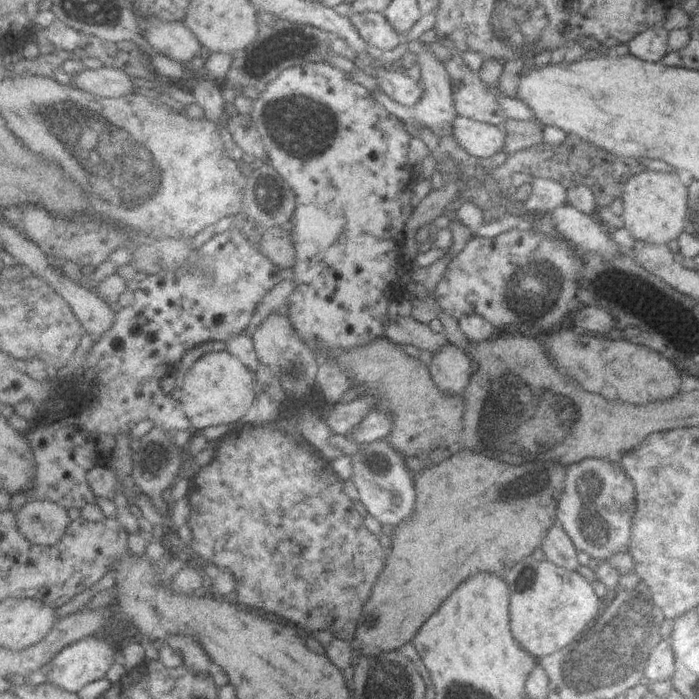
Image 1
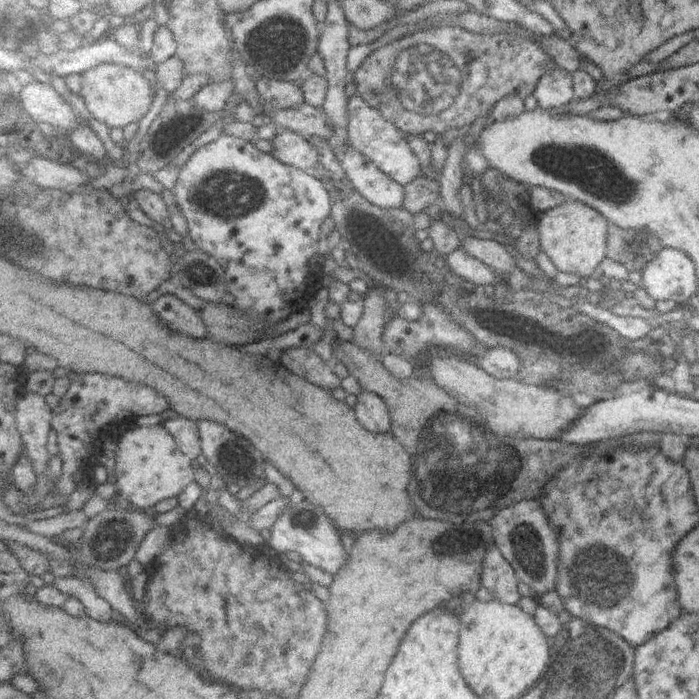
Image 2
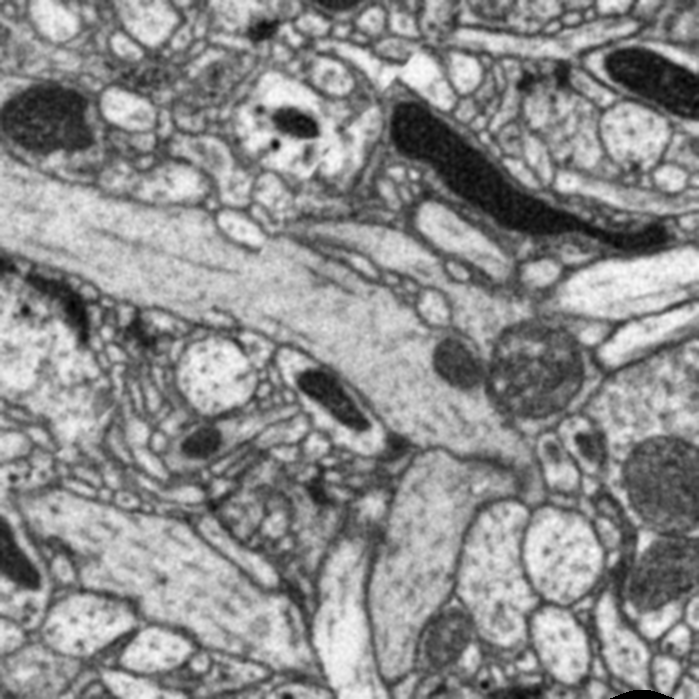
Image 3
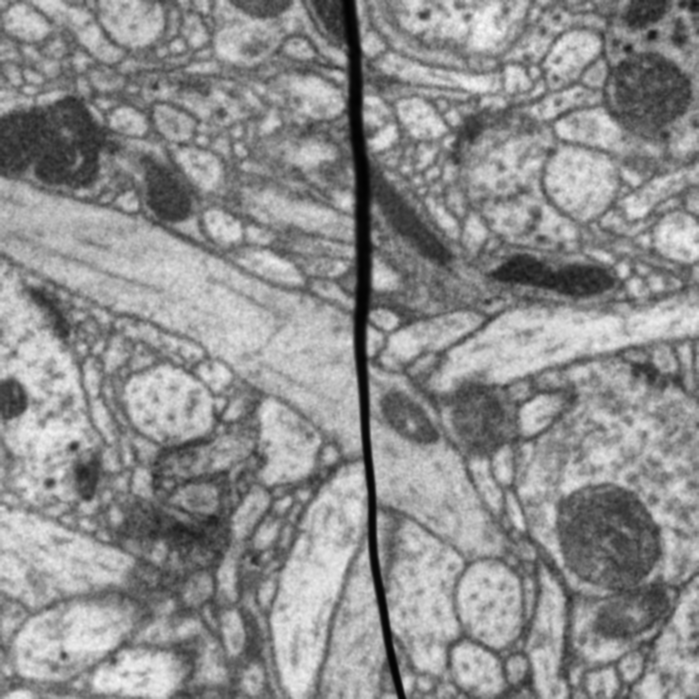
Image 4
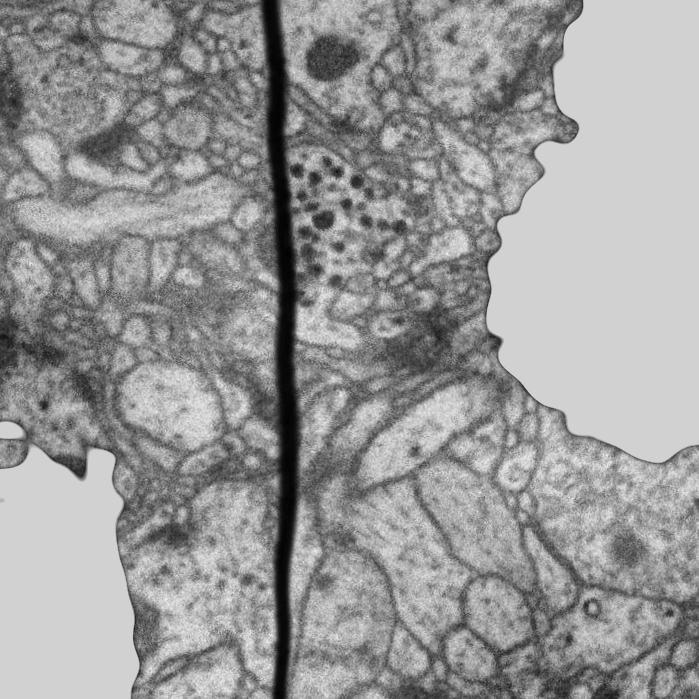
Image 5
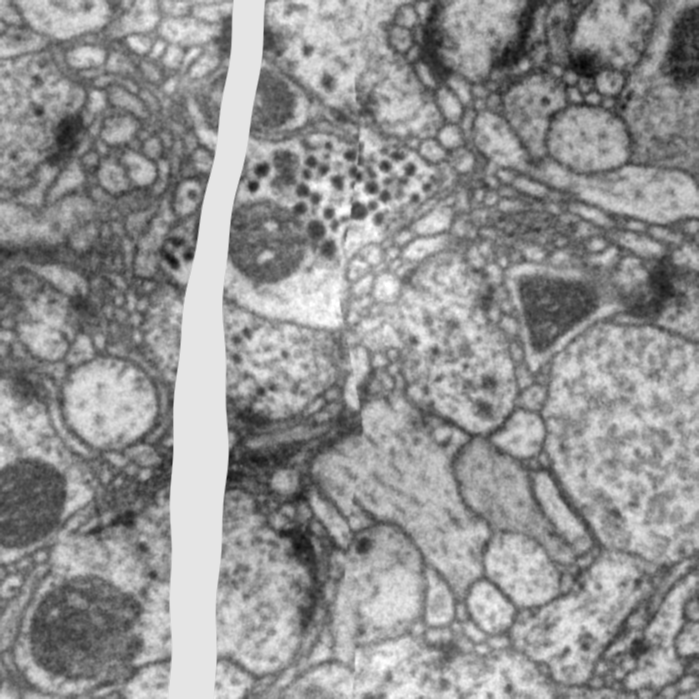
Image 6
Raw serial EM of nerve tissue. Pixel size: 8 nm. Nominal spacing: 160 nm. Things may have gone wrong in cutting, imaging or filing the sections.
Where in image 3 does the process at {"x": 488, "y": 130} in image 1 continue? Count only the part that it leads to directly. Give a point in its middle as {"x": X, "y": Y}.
{"x": 421, "y": 68}

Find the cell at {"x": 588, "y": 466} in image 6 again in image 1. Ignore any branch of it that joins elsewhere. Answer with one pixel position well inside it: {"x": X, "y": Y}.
{"x": 681, "y": 476}

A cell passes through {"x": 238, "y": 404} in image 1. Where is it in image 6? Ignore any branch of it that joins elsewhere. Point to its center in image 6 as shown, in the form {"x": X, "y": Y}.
{"x": 111, "y": 404}

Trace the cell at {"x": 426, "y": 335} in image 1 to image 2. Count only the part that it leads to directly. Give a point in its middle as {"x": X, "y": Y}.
{"x": 304, "y": 362}

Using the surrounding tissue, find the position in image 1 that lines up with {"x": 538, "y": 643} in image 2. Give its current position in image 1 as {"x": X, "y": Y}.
{"x": 583, "y": 601}

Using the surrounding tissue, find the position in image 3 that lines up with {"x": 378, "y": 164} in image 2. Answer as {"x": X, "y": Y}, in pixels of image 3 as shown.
{"x": 443, "y": 69}

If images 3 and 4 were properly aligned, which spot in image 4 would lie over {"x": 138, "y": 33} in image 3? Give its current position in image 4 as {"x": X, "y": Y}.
{"x": 130, "y": 43}

